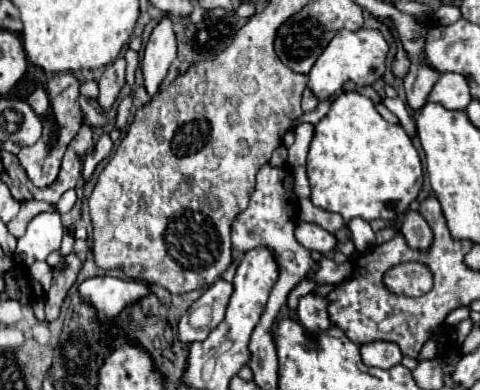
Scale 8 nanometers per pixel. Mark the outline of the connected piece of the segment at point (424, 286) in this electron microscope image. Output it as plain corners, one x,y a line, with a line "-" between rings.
408,262
394,266
384,276
384,284
390,292
404,296
422,296
432,288
432,274
424,264

